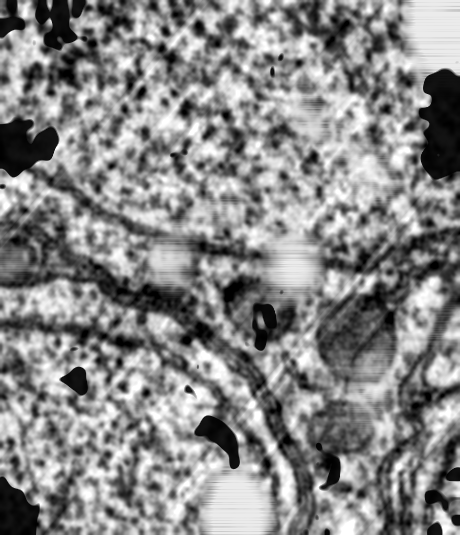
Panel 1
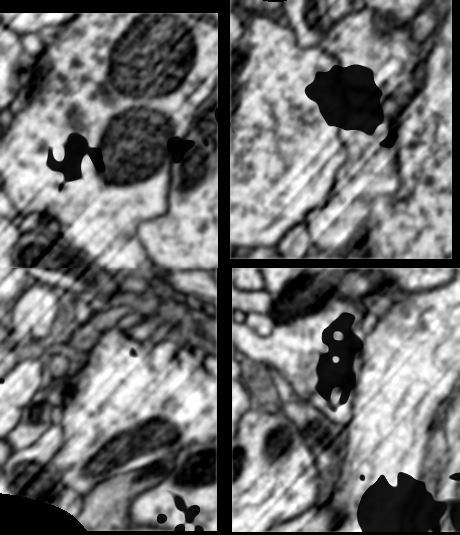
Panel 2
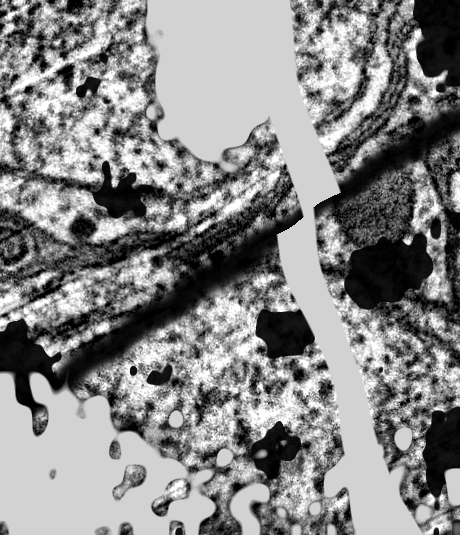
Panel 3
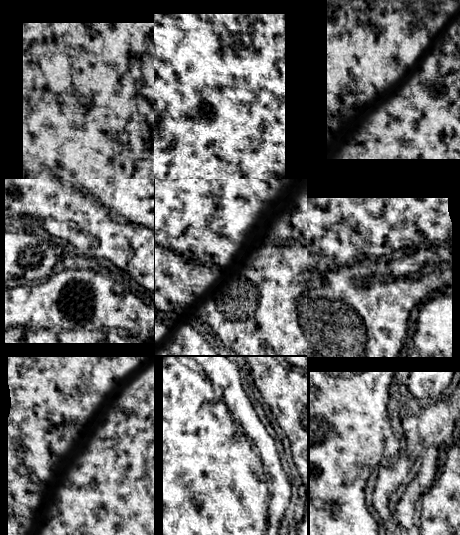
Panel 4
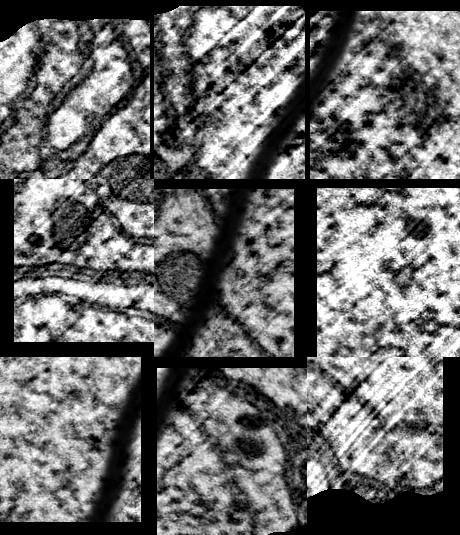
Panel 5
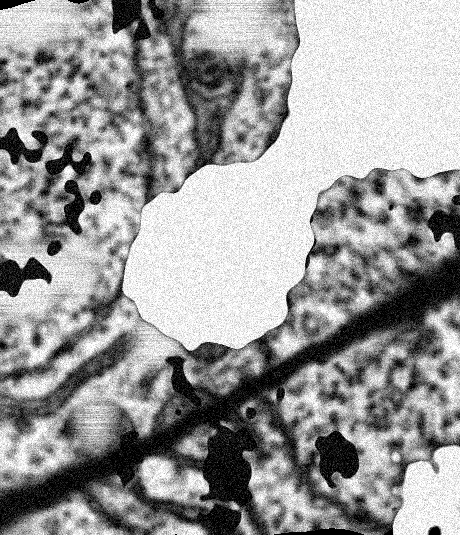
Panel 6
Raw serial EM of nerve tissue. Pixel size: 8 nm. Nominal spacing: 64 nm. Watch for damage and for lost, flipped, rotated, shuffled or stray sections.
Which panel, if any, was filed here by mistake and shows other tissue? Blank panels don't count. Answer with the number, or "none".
2

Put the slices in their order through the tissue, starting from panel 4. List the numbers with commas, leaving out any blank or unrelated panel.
4, 5, 3, 1, 6

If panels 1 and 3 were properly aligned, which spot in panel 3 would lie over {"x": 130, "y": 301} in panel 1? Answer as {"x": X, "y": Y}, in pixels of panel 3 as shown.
{"x": 152, "y": 237}

